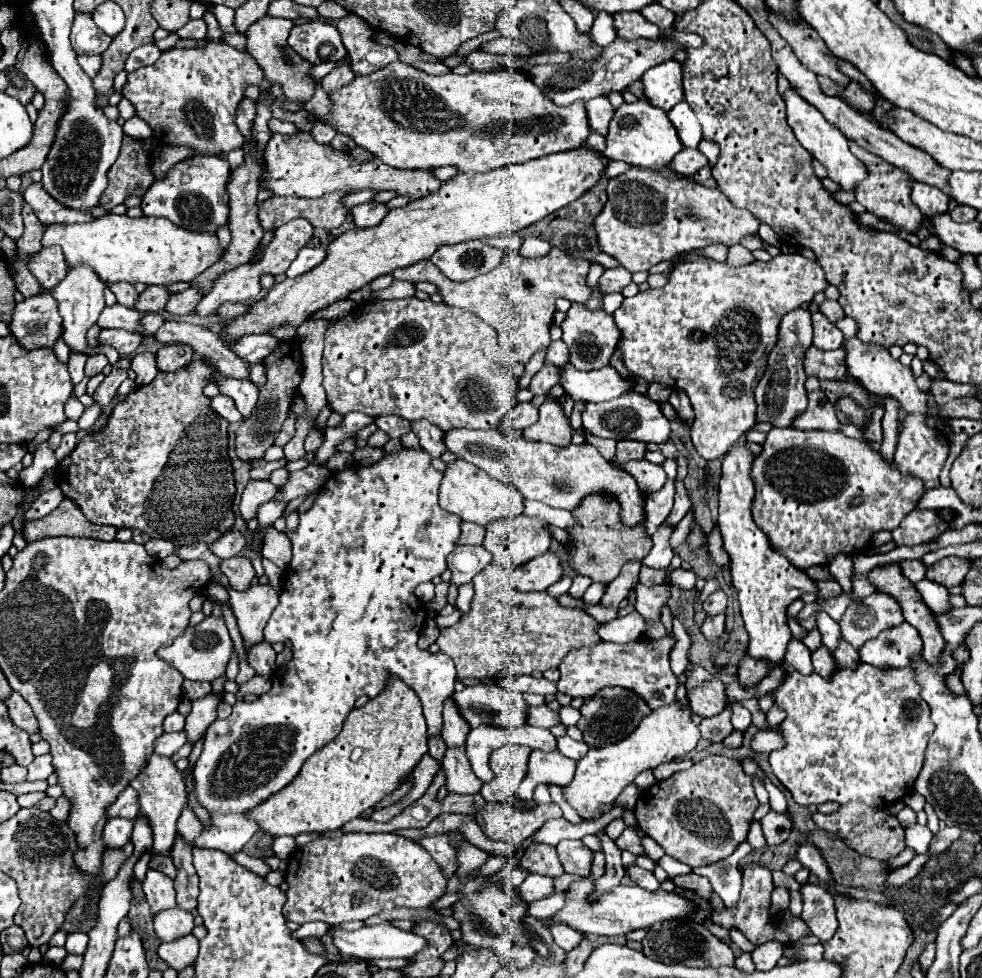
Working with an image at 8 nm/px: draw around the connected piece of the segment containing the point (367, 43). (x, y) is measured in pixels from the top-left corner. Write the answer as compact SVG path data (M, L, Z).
M365 25L365 33L357 35L357 51L351 51L351 69L355 75L369 75L377 67L385 67L397 59L393 47L383 47L371 41L371 29Z

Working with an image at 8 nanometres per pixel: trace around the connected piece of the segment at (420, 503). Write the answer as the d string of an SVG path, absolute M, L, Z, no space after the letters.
M399 449L395 453L389 453L385 455L377 465L369 465L369 467L363 467L363 465L351 465L347 467L345 471L337 471L333 473L327 483L323 485L323 489L317 493L313 505L309 511L301 513L299 515L299 527L297 527L297 533L289 533L289 539L293 543L293 559L291 563L287 565L285 569L285 581L281 585L281 599L279 599L279 605L275 607L267 627L265 627L265 641L269 643L275 643L275 641L283 641L283 643L289 643L291 649L293 649L293 659L289 665L281 667L279 671L275 671L271 675L271 691L257 697L255 701L247 703L247 701L239 701L233 705L233 713L227 717L227 719L217 719L211 727L209 727L209 733L205 733L205 739L203 739L203 753L201 757L197 759L195 763L195 797L197 797L197 803L201 807L205 807L211 815L211 823L207 827L203 827L203 833L195 839L193 847L199 847L199 849L219 849L227 855L235 855L243 849L243 845L259 831L259 823L253 821L253 819L245 819L245 813L255 809L257 805L261 805L267 797L271 797L273 793L281 791L285 785L289 785L297 773L301 771L303 763L315 753L319 751L321 747L325 747L329 741L333 741L339 731L341 731L341 725L345 721L345 717L349 715L349 711L353 709L355 701L363 695L367 697L377 697L389 677L399 677L403 679L421 699L421 705L423 705L423 715L427 719L427 729L429 729L429 737L431 735L439 735L441 733L441 725L443 725L443 717L441 717L441 703L445 701L445 697L449 697L453 693L453 685L455 685L455 665L453 661L447 657L444 653L438 652L437 654L431 654L429 651L421 651L417 647L417 639L419 639L419 631L421 627L425 625L425 619L427 619L427 607L417 601L417 597L413 597L413 591L419 583L425 583L425 581L431 581L435 575L441 575L445 569L447 569L447 555L453 551L455 547L455 541L459 539L459 533L461 533L461 519L445 509L439 507L439 485L441 485L441 479L443 479L443 473L437 471L433 465L431 465L431 455L423 449Z

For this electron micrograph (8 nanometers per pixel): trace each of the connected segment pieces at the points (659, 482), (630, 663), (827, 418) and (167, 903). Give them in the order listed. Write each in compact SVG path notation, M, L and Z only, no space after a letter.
M647 460L629 461L620 464L620 467L635 477L639 489L645 491L645 493L659 491L663 487L663 483L667 481L667 475L665 475L663 467L655 465L655 463L649 463Z
M665 635L663 639L639 637L625 645L597 643L591 647L573 649L559 665L561 679L557 681L557 687L561 693L569 697L583 697L583 699L593 697L597 691L605 687L623 687L643 697L651 709L669 705L675 701L677 691L677 677L669 667L669 651L673 645L675 639L671 635Z
M821 391L809 393L809 405L803 413L799 413L793 419L795 429L829 429L837 431L841 429L841 423L837 421L833 405L829 405L829 399Z
M147 871L147 879L143 883L143 893L145 893L145 899L151 907L151 915L157 915L157 913L177 905L173 879L165 877L163 873Z

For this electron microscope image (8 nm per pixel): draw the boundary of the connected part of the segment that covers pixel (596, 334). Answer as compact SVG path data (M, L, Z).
M573 303L571 309L567 311L565 321L561 323L561 329L563 329L561 339L567 343L569 353L571 353L571 357L569 357L571 365L575 365L577 369L583 369L583 371L601 369L601 367L609 365L609 359L619 341L619 329L611 315L607 315L603 309L589 311L581 303Z

